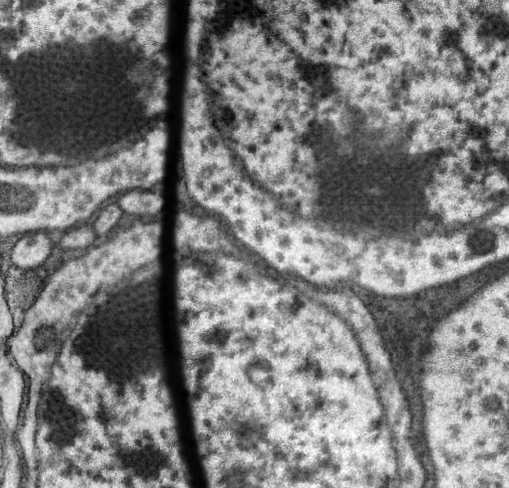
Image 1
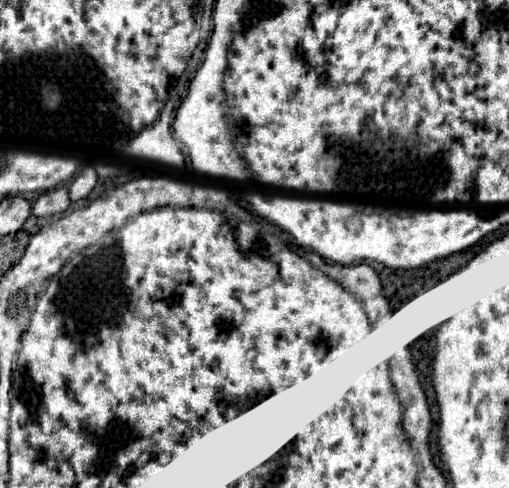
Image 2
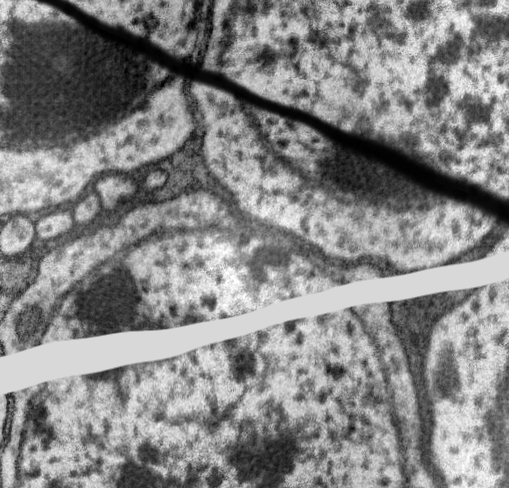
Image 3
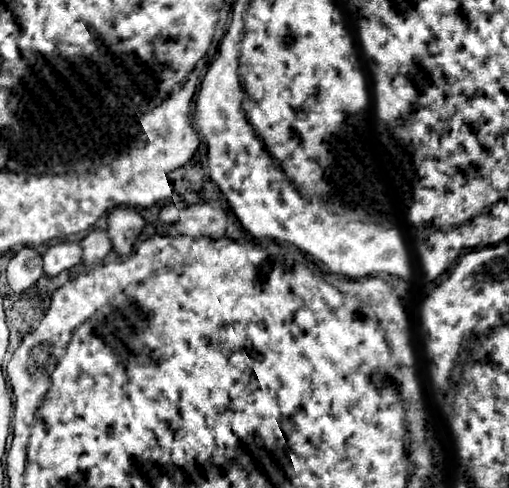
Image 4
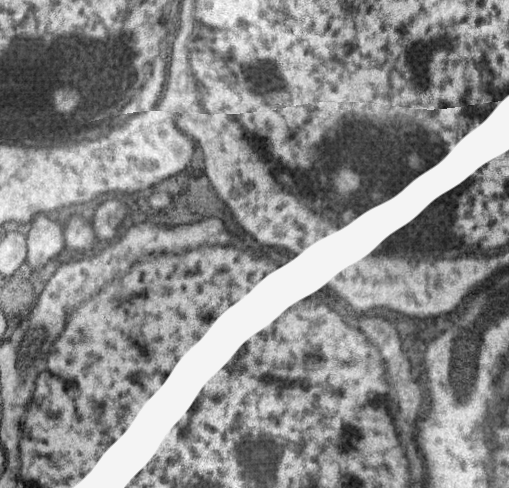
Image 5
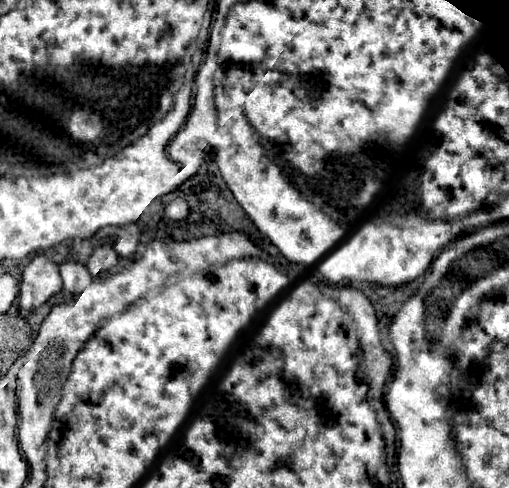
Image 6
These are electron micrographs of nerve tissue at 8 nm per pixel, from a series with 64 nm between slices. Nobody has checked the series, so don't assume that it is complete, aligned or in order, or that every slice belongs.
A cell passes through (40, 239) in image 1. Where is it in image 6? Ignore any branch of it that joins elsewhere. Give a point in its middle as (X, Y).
(1, 295)

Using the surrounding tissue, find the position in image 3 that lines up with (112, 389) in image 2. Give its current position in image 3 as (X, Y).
(128, 438)

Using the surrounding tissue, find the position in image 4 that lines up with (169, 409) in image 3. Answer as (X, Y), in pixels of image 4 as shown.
(177, 400)

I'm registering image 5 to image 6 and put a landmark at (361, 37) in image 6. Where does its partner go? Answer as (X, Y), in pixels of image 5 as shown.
(311, 28)

